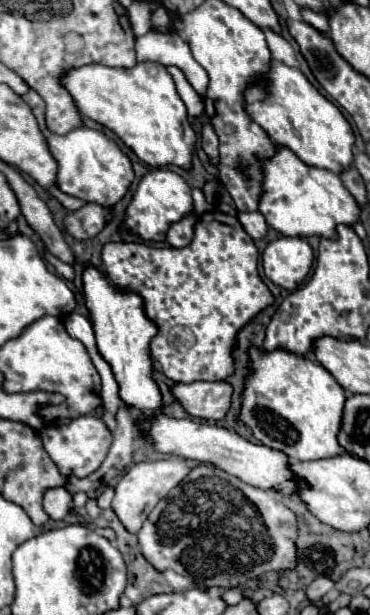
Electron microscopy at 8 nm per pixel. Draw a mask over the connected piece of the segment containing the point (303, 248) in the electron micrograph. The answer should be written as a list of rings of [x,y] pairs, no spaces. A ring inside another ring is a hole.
[[[280,237],[272,241],[262,255],[266,277],[288,291],[302,285],[312,269],[312,261],[312,247],[302,237]]]

